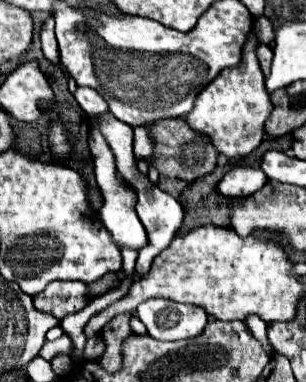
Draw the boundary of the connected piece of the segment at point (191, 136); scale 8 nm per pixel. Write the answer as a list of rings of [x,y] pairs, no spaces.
[[[183,117],[161,119],[161,121],[147,125],[147,129],[149,129],[151,141],[153,141],[153,157],[147,163],[151,167],[155,167],[159,171],[159,175],[175,177],[175,179],[183,179],[183,181],[191,183],[207,173],[213,173],[213,169],[217,167],[219,153],[211,145],[211,139],[203,133],[193,131]]]

